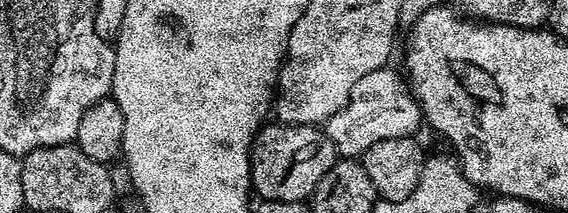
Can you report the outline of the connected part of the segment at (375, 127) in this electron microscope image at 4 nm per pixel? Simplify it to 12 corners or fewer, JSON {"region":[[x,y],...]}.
{"region":[[384,66],[325,125],[340,157],[415,136],[423,112]]}

